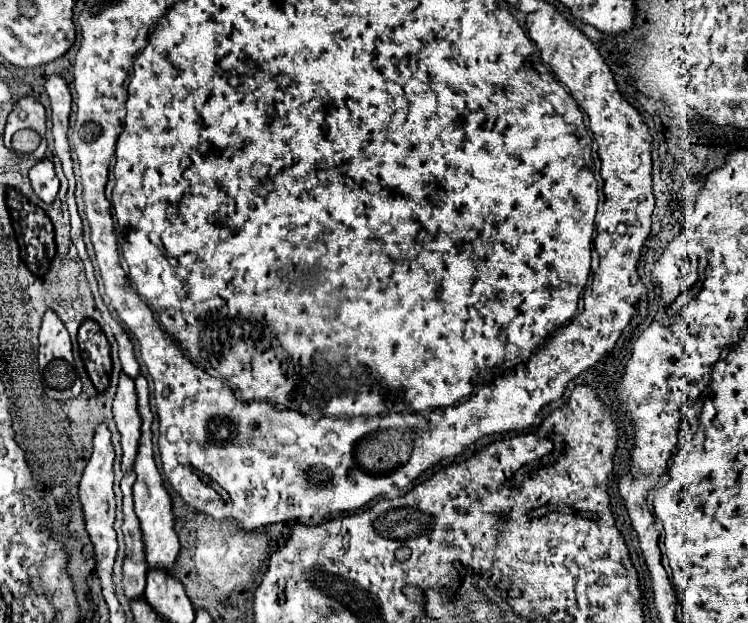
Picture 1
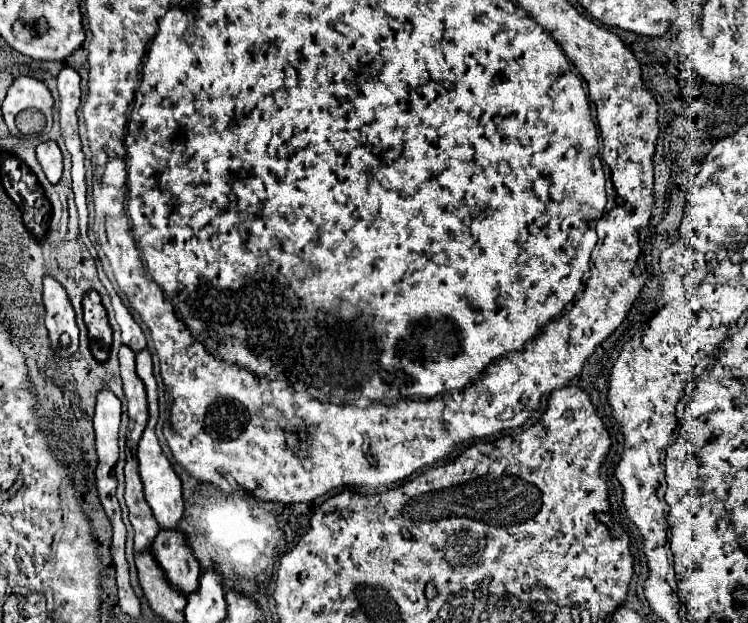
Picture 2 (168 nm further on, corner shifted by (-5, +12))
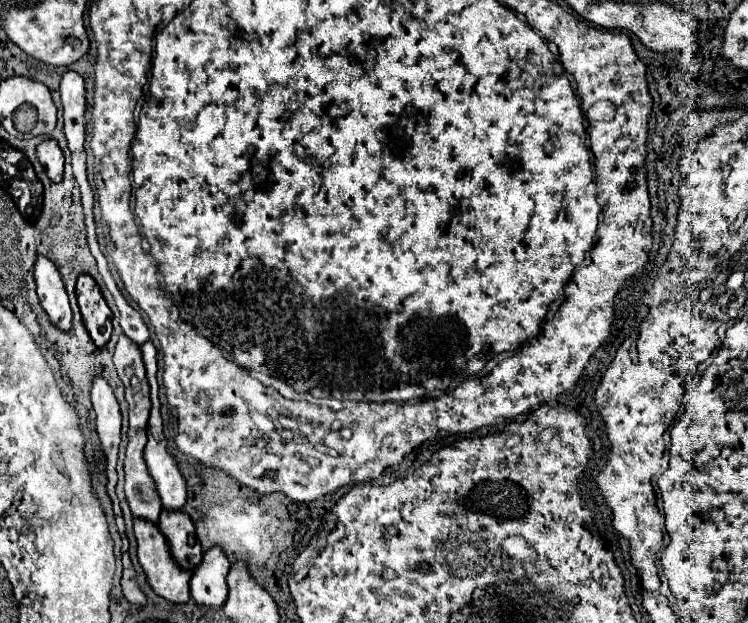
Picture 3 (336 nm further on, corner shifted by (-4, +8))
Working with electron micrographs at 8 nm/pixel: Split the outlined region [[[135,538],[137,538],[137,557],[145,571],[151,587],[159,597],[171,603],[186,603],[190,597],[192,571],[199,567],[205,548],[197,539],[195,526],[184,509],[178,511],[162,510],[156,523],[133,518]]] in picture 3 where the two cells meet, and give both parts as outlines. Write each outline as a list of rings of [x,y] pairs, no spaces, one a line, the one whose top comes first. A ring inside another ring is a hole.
[[[184,509],[162,510],[158,521],[159,529],[168,541],[172,559],[184,571],[195,571],[201,563],[205,548],[197,539],[195,526]]]
[[[133,518],[135,538],[137,538],[137,557],[142,569],[145,571],[151,587],[159,597],[169,600],[171,603],[186,603],[190,597],[190,581],[192,571],[184,571],[179,567],[175,559],[172,559],[168,541],[159,529],[157,523],[151,523],[143,518]]]

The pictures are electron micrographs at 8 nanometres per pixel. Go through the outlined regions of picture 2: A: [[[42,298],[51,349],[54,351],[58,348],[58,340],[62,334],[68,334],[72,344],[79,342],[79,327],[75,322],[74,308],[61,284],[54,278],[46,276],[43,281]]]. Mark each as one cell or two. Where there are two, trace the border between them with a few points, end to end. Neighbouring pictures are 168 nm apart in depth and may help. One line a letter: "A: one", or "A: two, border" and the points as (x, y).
A: one

